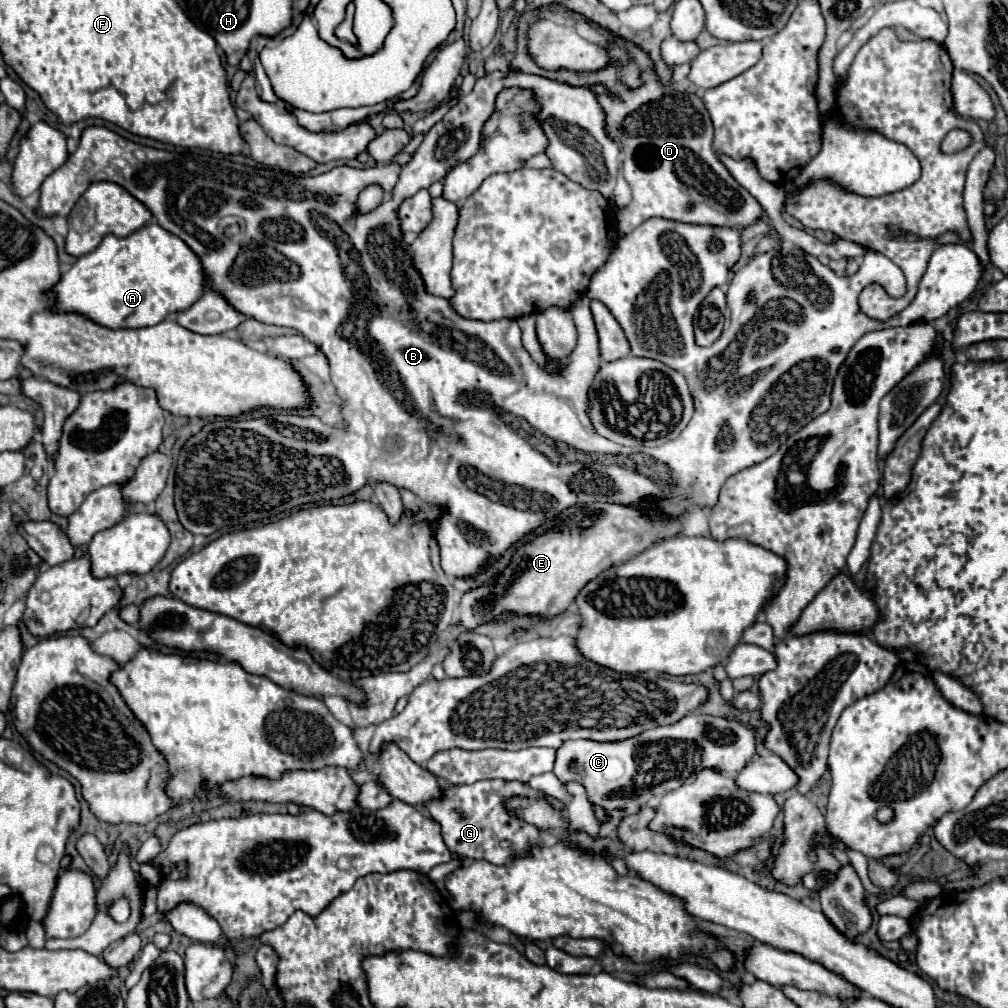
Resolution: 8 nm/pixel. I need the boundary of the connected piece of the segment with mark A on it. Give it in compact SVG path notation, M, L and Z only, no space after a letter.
M147 224L127 238L113 234L91 254L77 258L55 286L55 308L81 312L107 328L141 328L165 320L169 314L187 310L205 294L205 268L199 256L175 234L159 224Z

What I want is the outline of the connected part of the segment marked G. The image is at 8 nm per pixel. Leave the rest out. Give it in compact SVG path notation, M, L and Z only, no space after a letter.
M481 780L473 786L445 784L441 796L437 800L427 802L423 808L429 814L429 818L441 826L441 836L451 852L459 854L465 860L487 860L491 864L503 866L515 858L529 856L533 846L541 846L541 830L523 822L519 816L507 812L505 802L513 796L547 800L553 808L565 810L565 806L559 800L547 796L541 790L533 790L529 784L521 784L517 780Z

